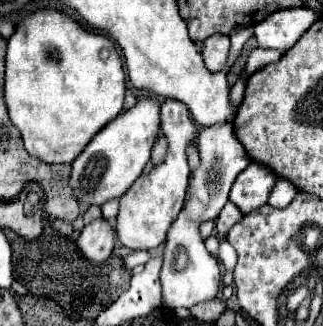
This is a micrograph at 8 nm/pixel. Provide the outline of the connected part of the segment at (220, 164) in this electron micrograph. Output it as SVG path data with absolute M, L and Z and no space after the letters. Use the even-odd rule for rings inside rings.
M215 125L205 127L197 133L195 139L199 151L199 167L189 175L187 197L181 213L171 223L167 233L167 245L163 253L163 267L161 267L161 283L163 283L163 301L171 309L189 309L201 301L215 299L221 283L221 273L217 259L205 249L203 237L199 233L199 225L203 221L215 221L229 201L229 191L235 177L249 165L249 155L245 155L243 145L233 133L233 125ZM185 259L185 267L179 269L179 261Z

